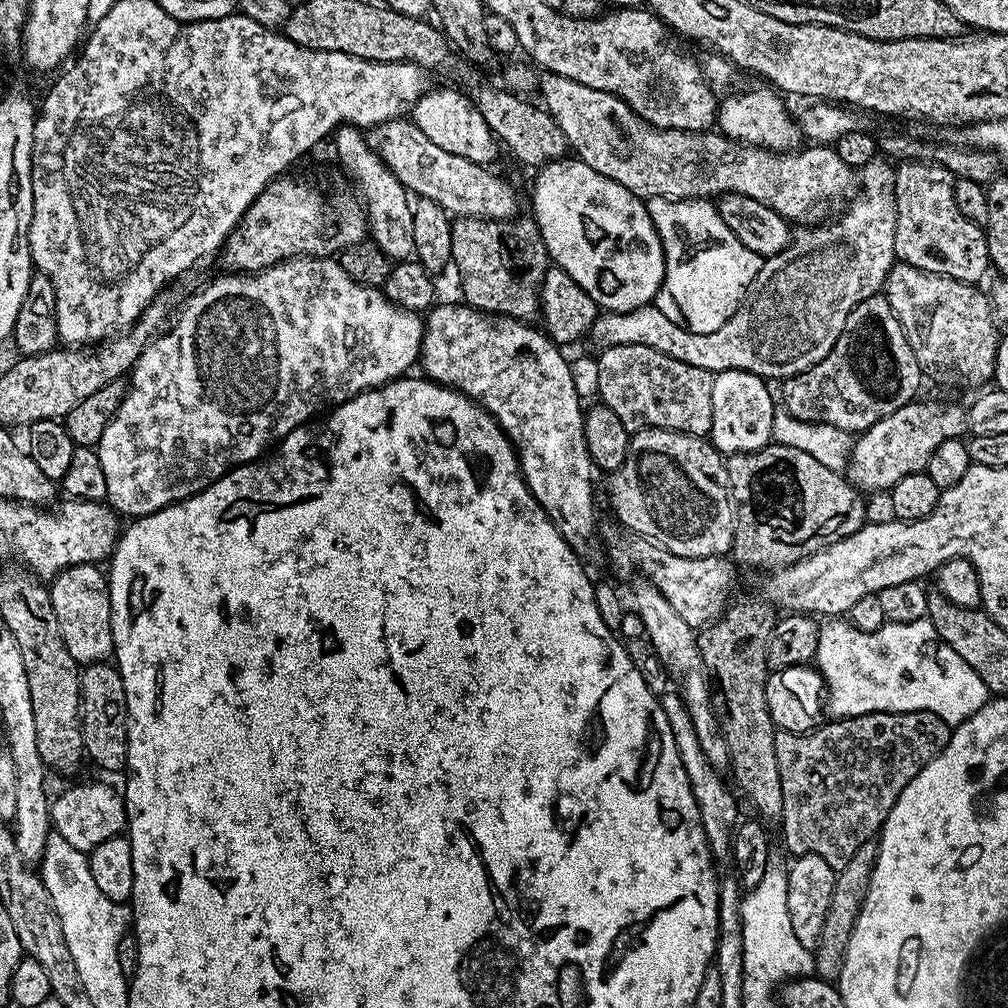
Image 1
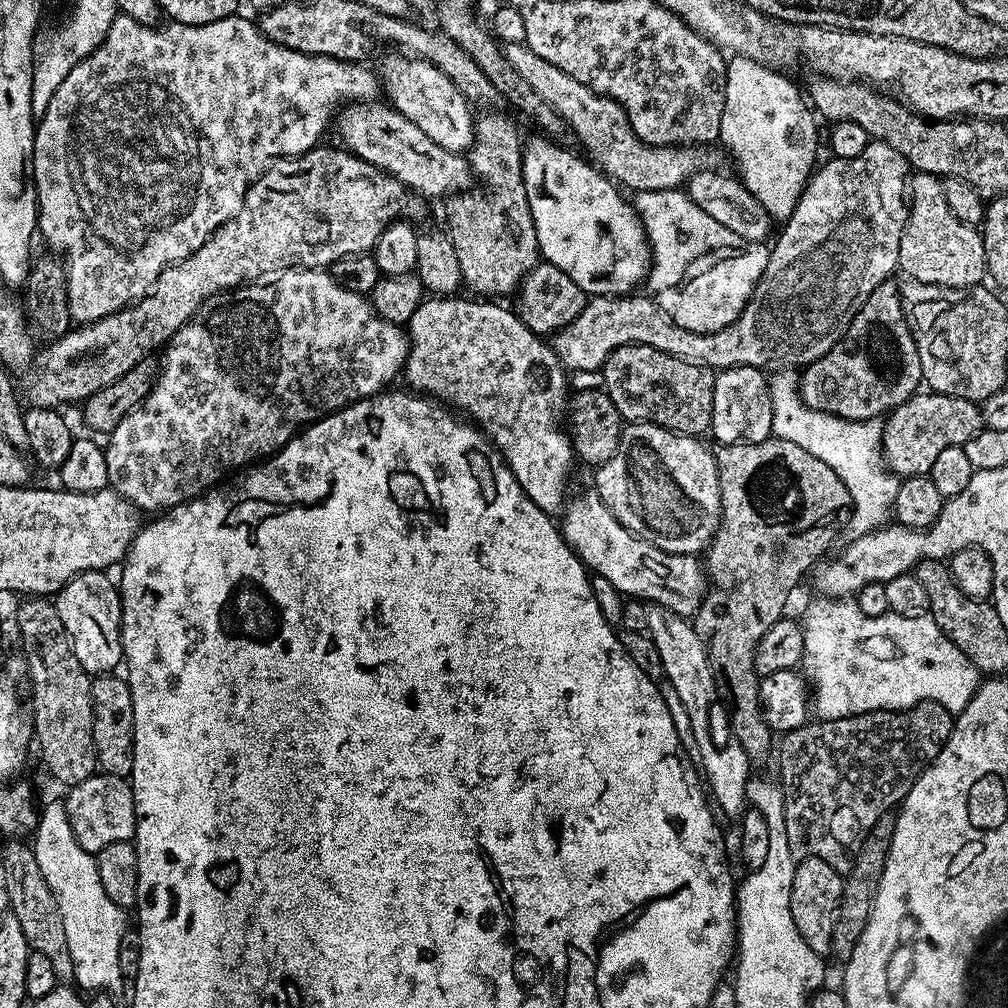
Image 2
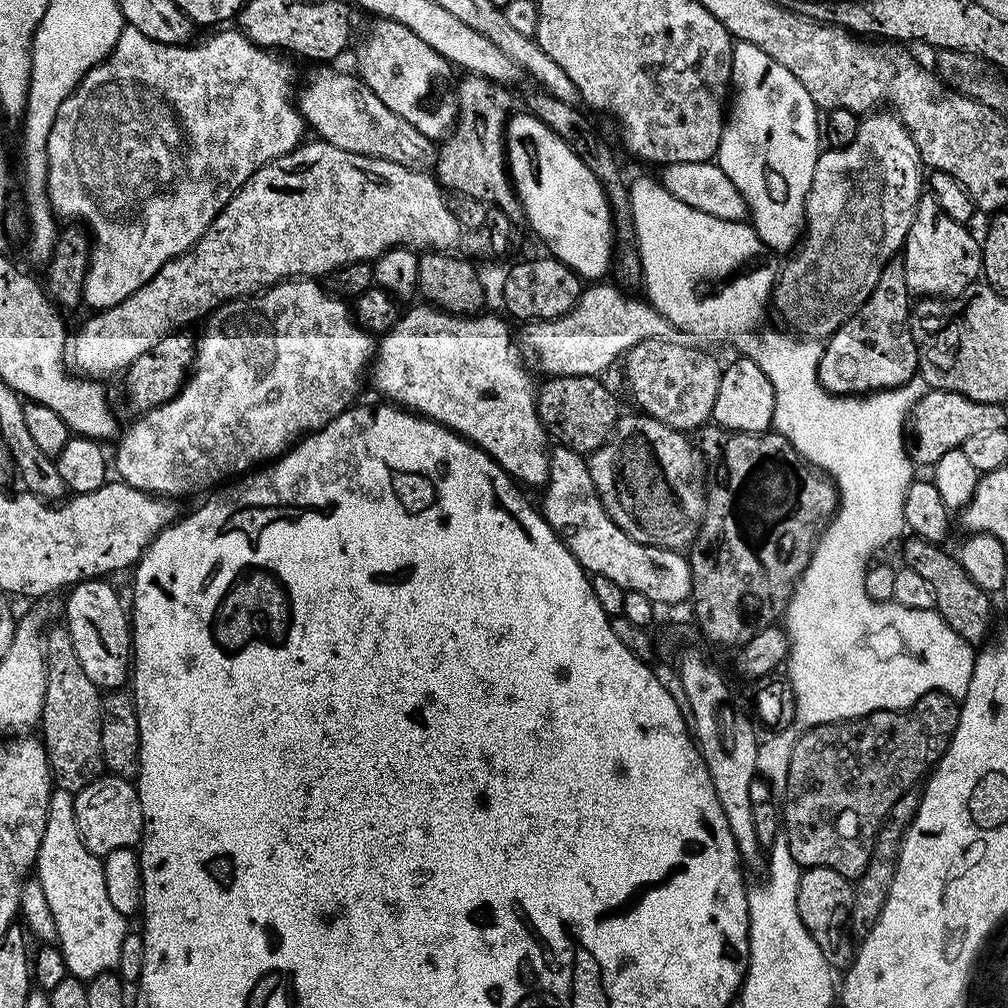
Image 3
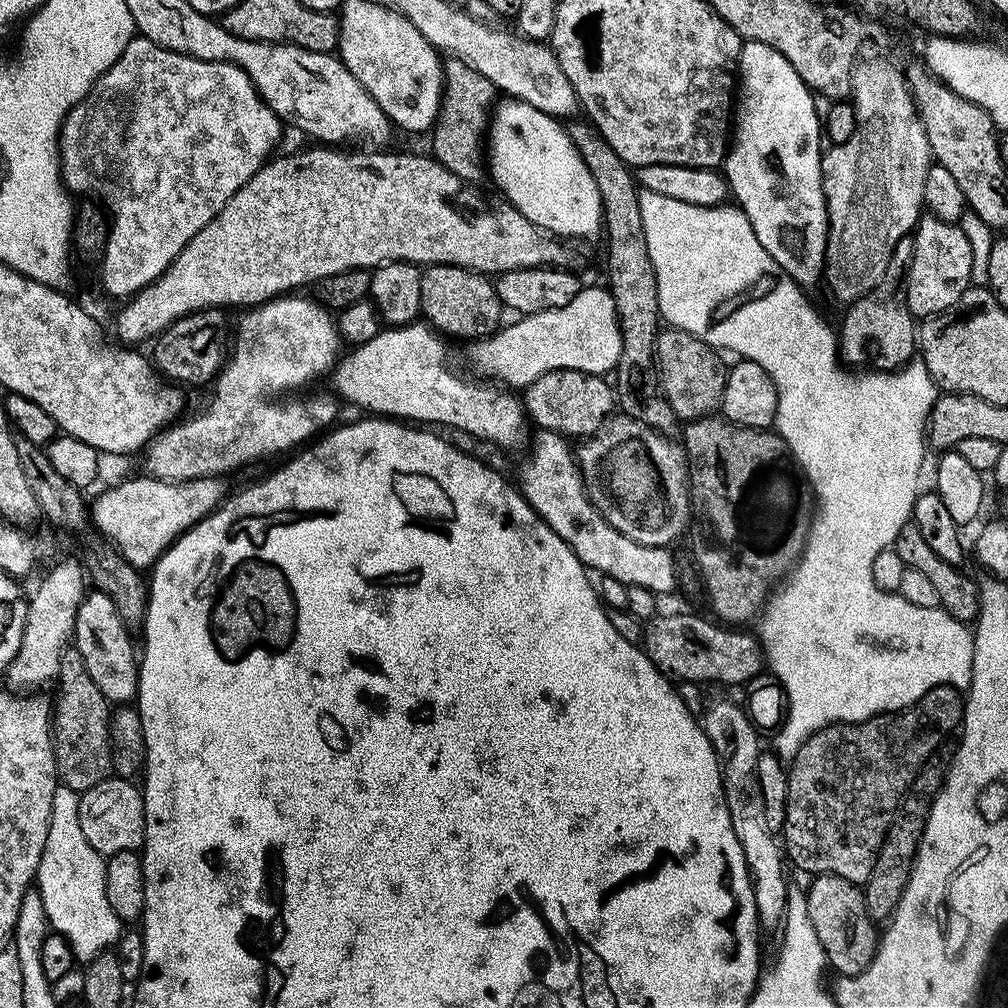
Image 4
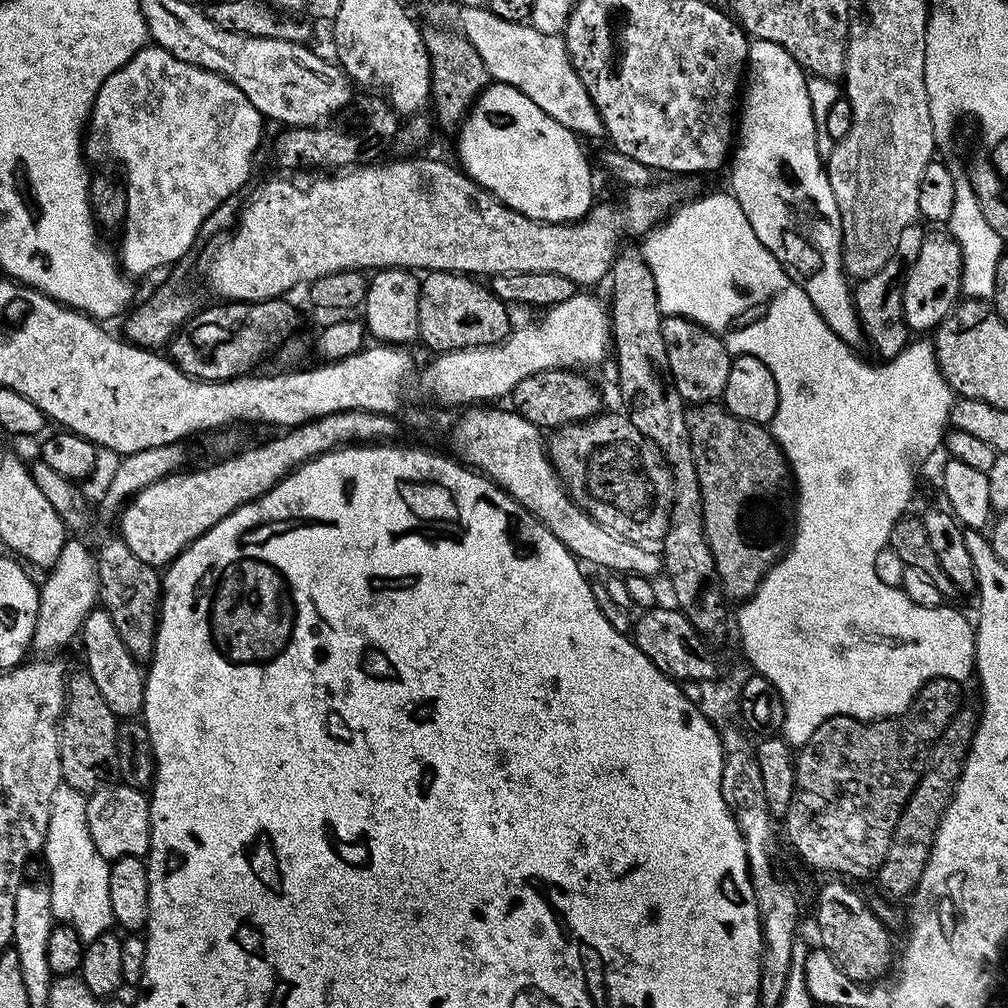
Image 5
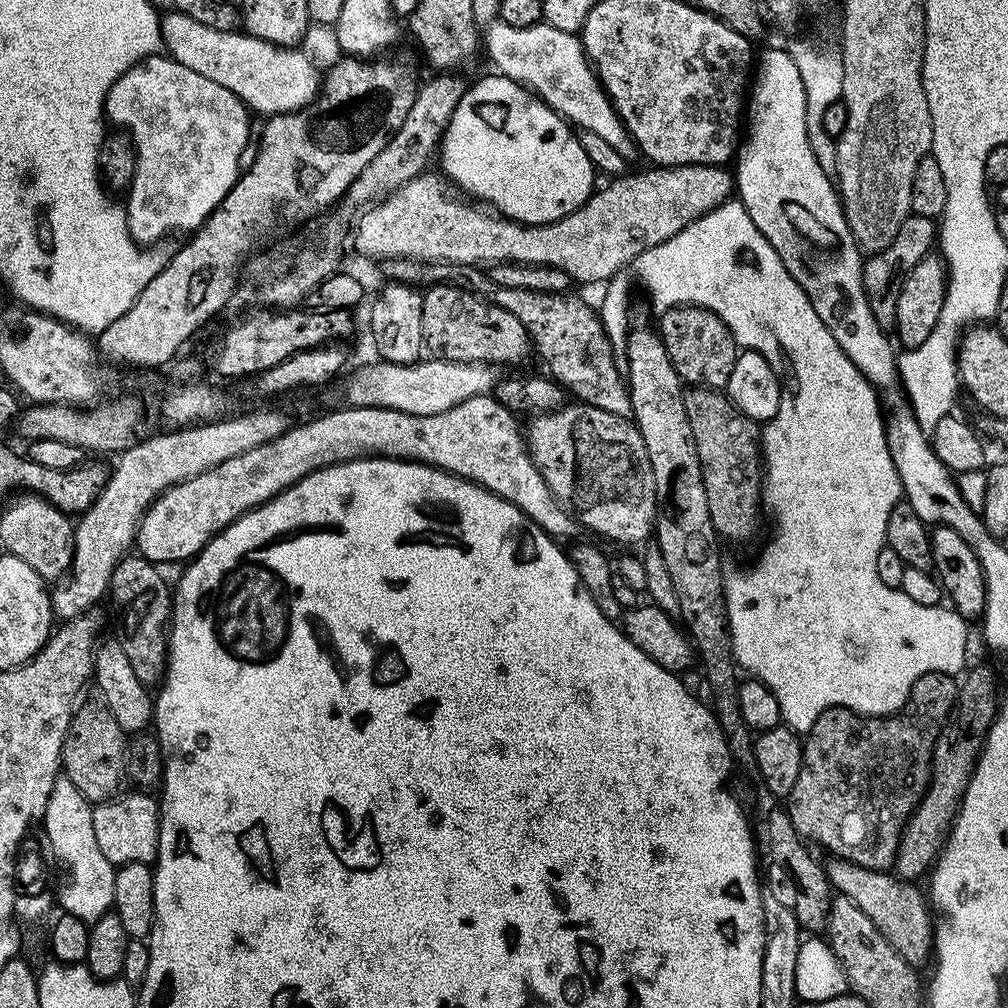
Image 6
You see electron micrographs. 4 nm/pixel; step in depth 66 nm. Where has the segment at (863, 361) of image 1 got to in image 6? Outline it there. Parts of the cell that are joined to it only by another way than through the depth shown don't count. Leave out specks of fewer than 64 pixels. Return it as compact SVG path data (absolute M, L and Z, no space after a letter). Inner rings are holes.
M910 215L902 226L898 226L898 234L890 246L881 252L873 252L863 261L864 289L866 290L866 302L870 302L870 310L874 318L885 330L896 327L896 315L898 314L898 290L902 290L902 282L922 258L926 258L933 251L938 240L938 224L931 216Z

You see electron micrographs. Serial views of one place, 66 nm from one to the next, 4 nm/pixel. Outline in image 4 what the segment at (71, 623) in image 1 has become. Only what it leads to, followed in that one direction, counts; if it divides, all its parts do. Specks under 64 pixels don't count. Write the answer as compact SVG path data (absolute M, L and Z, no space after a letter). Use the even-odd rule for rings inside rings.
M92 590L85 595L78 606L74 647L82 654L82 662L86 662L86 670L90 670L90 678L94 678L94 686L102 690L109 705L124 706L135 701L136 688L140 684L140 666L138 652L132 649L130 629L118 614L118 606L106 594Z

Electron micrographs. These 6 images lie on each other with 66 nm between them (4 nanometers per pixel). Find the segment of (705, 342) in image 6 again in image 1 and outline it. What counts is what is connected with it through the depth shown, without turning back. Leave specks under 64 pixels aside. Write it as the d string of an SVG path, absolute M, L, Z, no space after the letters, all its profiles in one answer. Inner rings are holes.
M610 344L596 360L596 388L600 391L599 399L614 414L618 414L622 426L631 434L644 428L665 428L671 432L685 432L687 436L707 437L712 430L712 411L714 410L713 373L698 370L698 366L686 366L670 354L658 354L650 346L641 344Z

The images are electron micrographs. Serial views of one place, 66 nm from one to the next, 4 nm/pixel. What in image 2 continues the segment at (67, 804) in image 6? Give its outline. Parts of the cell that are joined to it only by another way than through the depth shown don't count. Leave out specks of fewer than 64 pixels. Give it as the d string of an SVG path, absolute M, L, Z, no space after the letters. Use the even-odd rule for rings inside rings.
M63 799L52 800L45 808L39 809L32 838L30 847L34 858L56 899L58 913L66 928L75 987L88 994L117 994L126 984L122 970L118 970L118 945L126 931L126 912L110 902L106 886L102 886L102 878L98 874L96 856L78 846L78 838L74 838L74 830L70 830L70 818L66 818Z

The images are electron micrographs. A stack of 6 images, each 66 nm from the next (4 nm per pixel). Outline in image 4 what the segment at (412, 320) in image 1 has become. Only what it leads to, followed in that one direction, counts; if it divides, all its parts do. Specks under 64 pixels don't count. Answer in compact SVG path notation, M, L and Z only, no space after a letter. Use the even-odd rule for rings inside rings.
M304 294L275 296L273 300L249 307L239 313L240 321L236 324L236 332L234 328L230 355L225 359L224 366L214 381L216 389L213 390L208 405L197 416L192 416L189 420L181 419L156 435L156 439L146 449L147 475L155 476L158 480L172 480L176 484L183 480L197 480L207 476L224 478L227 477L227 472L232 472L243 464L264 460L275 452L286 451L287 448L295 449L319 437L321 433L331 429L337 423L337 401L331 395L330 397L308 396L305 400L288 400L285 404L279 404L276 401L283 392L304 388L319 376L327 377L342 356L340 329L333 313L315 299L307 300L300 295ZM276 320L280 320L281 326L292 336L279 336L280 328L276 325Z

